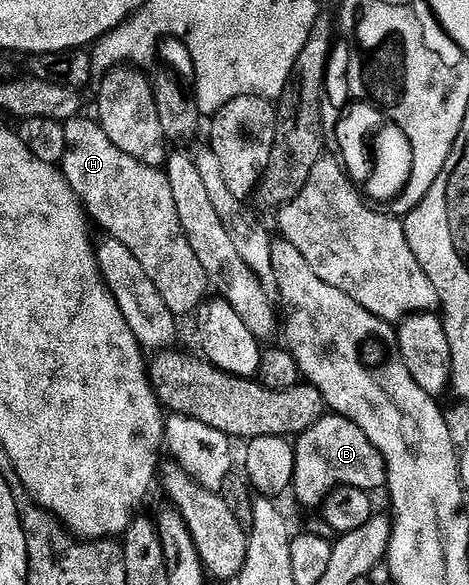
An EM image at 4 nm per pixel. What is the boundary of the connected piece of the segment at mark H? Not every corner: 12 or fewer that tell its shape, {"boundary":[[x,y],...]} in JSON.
{"boundary":[[93,118],[66,121],[60,170],[168,309],[206,295],[165,170]]}

